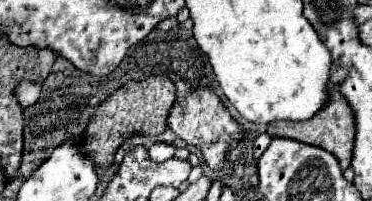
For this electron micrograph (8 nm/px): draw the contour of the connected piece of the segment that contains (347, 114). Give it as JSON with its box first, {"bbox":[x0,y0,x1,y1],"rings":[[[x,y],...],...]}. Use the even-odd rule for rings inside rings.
{"bbox":[267,90,355,170],"rings":[[[333,90],[329,94],[327,106],[323,106],[313,118],[309,120],[301,120],[301,122],[291,122],[291,120],[283,120],[283,122],[271,122],[267,126],[267,134],[271,138],[275,136],[283,136],[283,138],[293,138],[305,144],[313,144],[319,146],[331,154],[335,154],[335,158],[339,160],[341,168],[345,170],[351,162],[351,150],[353,150],[353,138],[355,138],[355,126],[353,126],[353,112],[347,104],[347,100],[343,98],[343,94],[339,90]]]}

